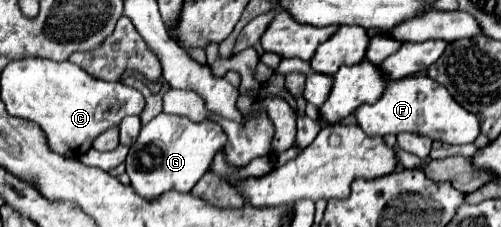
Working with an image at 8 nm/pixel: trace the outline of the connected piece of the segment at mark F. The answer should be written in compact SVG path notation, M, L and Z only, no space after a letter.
M424 74L408 76L404 80L390 82L382 96L374 104L360 106L356 112L356 124L368 132L368 136L386 136L400 132L414 132L438 140L442 144L470 144L480 136L480 122L476 116L460 108L448 90Z

